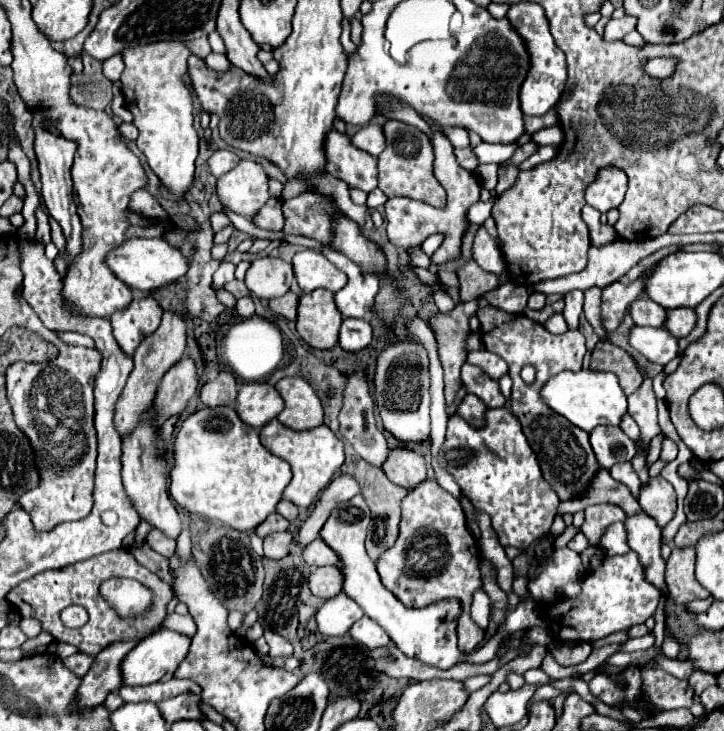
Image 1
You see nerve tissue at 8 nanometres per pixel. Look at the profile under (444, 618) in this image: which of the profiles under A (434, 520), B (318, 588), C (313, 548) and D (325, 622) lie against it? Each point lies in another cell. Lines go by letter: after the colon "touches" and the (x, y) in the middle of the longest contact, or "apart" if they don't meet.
A: touches (428, 605)
B: touches (343, 578)
C: touches (331, 549)
D: touches (355, 601)

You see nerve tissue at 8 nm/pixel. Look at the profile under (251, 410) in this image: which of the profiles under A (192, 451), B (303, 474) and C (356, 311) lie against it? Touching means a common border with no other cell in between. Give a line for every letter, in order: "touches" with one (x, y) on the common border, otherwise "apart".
A: touches (243, 420)
B: touches (267, 423)
C: apart

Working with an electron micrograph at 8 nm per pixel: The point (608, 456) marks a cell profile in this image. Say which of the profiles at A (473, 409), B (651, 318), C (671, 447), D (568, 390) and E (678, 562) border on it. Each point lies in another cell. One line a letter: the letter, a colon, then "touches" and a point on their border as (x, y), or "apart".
A: apart
B: apart
C: apart
D: touches (604, 424)
E: apart

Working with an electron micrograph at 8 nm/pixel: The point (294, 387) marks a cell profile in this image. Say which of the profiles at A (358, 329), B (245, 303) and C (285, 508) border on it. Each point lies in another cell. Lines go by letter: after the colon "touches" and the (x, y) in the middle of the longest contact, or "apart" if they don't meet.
A: apart
B: apart
C: apart

